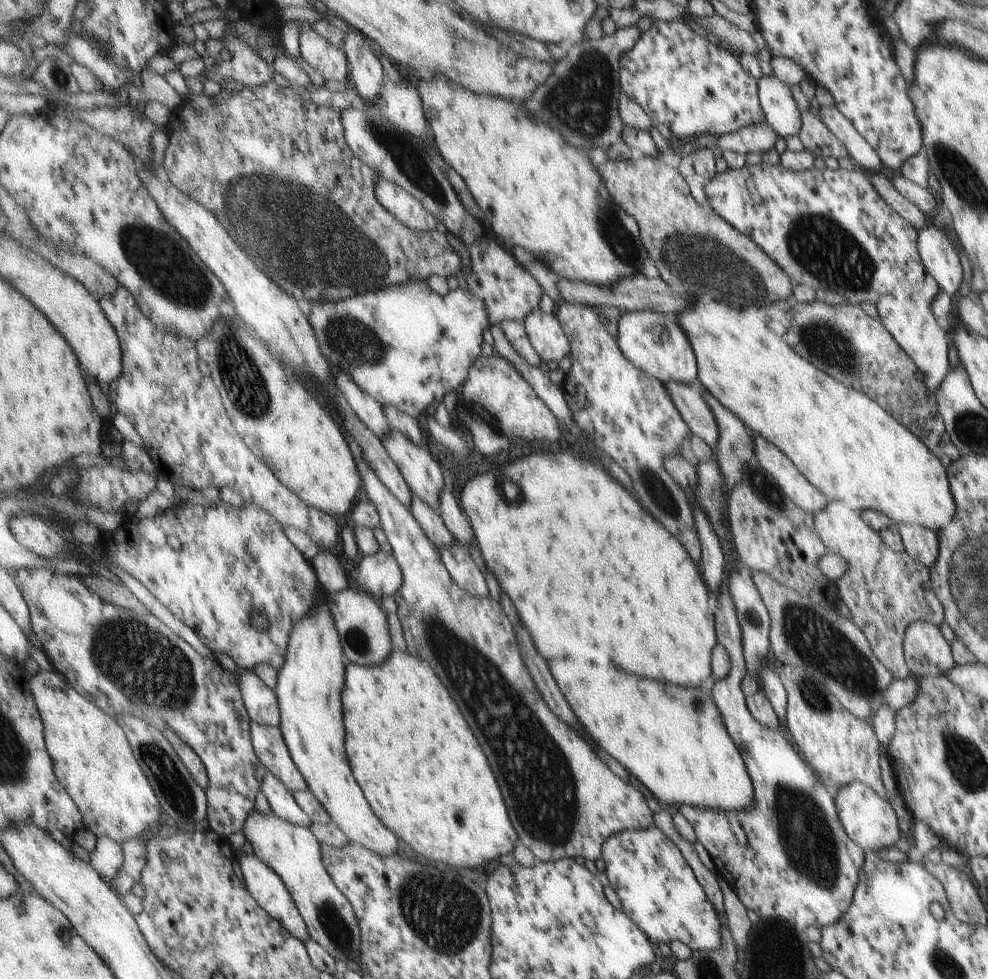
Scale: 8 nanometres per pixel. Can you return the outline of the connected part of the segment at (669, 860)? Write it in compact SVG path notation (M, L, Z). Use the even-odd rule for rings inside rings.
M657 827L648 828L644 831L623 831L612 836L611 839L605 841L605 846L602 848L601 858L603 859L603 864L605 866L605 874L607 880L609 881L609 886L613 889L613 892L617 895L619 902L623 908L623 912L628 915L629 920L633 921L633 924L637 925L638 929L645 936L649 937L654 943L658 942L669 942L670 940L679 940L683 942L687 948L690 950L715 950L720 947L720 924L717 924L717 917L720 918L721 914L717 913L713 908L711 902L707 902L707 894L704 890L699 888L699 879L692 871L691 866L682 856L680 850L676 847L676 844L665 836L664 832L661 832Z

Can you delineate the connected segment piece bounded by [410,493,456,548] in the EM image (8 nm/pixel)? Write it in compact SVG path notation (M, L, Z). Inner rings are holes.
M412 494L410 508L416 519L420 521L424 531L428 533L428 536L438 548L456 542L454 534L447 528L441 513L437 512L418 494Z

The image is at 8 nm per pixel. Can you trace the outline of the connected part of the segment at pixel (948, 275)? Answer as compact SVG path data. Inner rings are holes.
M930 222L919 231L916 243L929 276L936 280L941 291L955 296L963 272L955 246Z

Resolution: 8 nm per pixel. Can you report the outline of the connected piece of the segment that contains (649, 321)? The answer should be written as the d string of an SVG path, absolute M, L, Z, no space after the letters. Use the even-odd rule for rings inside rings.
M625 311L617 319L617 348L641 372L663 383L692 385L697 382L695 358L691 348L675 326L672 315L651 311Z

